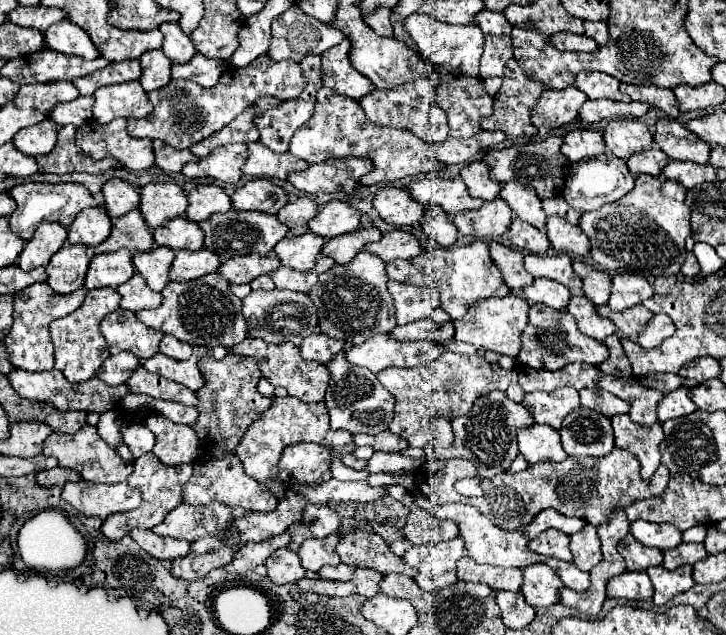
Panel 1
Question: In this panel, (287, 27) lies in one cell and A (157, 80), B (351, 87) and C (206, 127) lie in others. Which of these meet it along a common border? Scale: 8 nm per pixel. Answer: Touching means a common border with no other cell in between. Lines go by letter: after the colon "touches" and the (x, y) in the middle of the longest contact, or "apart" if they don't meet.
A: apart
B: touches (332, 47)
C: touches (280, 60)

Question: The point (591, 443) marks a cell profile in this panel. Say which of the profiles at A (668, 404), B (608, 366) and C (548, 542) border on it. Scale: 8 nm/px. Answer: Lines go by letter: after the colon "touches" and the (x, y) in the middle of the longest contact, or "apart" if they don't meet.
A: apart
B: apart
C: apart

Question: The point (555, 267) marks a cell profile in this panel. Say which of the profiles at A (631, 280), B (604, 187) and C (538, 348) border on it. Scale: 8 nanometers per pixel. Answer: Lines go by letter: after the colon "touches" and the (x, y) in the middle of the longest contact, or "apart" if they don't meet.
A: apart
B: apart
C: apart

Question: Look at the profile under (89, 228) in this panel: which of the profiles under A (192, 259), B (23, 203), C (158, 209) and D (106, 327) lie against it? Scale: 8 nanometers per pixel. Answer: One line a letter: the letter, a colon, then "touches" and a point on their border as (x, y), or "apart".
A: apart
B: touches (80, 212)
C: apart
D: apart

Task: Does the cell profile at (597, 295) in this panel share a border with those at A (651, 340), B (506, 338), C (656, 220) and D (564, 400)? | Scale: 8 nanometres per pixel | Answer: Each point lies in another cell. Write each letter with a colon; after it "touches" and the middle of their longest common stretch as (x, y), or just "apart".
A: apart
B: apart
C: touches (598, 267)
D: apart

